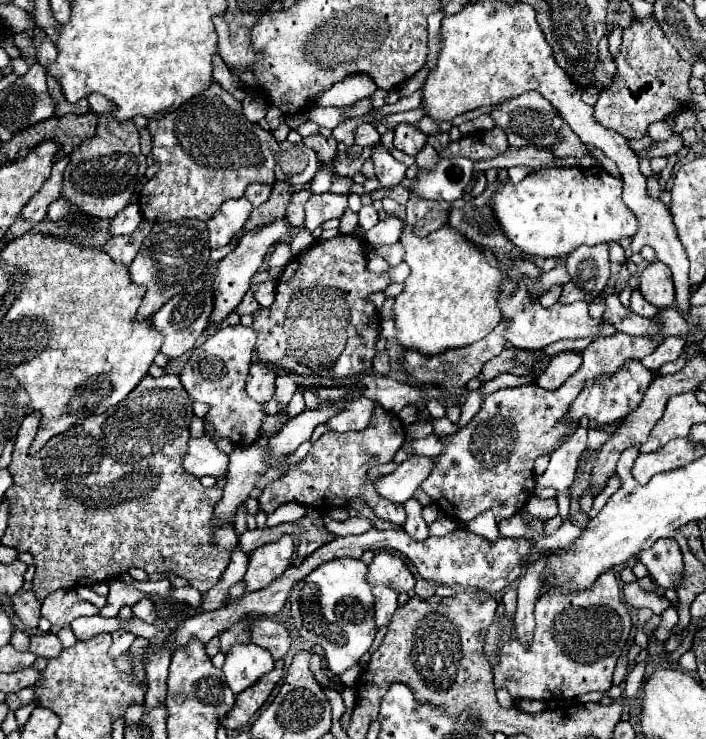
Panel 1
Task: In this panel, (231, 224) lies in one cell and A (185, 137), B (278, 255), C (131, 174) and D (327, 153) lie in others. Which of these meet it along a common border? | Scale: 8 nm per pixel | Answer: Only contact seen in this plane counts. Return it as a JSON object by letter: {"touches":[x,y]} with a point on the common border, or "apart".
{"A":{"touches":[222,204]},"B":"apart","C":"apart","D":"apart"}

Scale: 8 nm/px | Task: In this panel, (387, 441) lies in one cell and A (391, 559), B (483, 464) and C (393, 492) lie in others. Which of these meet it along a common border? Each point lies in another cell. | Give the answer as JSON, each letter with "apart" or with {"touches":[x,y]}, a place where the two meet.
{"A":"apart","B":"apart","C":{"touches":[384,497]}}

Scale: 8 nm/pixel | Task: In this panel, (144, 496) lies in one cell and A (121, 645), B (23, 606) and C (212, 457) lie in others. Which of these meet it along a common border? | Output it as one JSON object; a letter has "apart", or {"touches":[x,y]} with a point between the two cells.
{"A":"apart","B":{"touches":[35,597]},"C":{"touches":[181,462]}}

